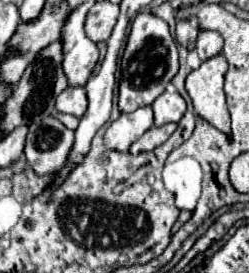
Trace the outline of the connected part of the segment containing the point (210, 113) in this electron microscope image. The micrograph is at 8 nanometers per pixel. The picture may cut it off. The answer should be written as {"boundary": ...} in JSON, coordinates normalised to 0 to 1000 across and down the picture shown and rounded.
{"boundary":[[[871,201],[807,231],[799,253],[767,260],[743,297],[743,326],[775,370],[783,414],[896,487],[920,473],[920,414],[896,341],[904,267],[912,216]]]}

